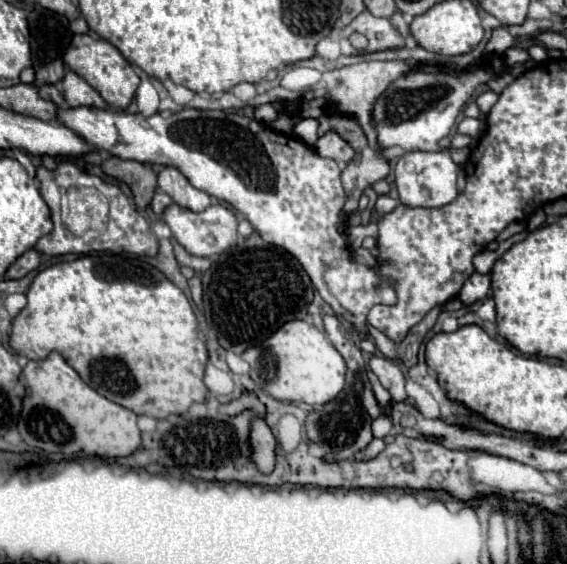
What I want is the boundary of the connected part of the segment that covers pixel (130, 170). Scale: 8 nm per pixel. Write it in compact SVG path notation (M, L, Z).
M110 157L102 163L102 169L106 175L112 175L120 181L124 181L132 193L138 207L146 207L156 191L156 173L152 167L138 163L138 161L124 161L118 157Z

